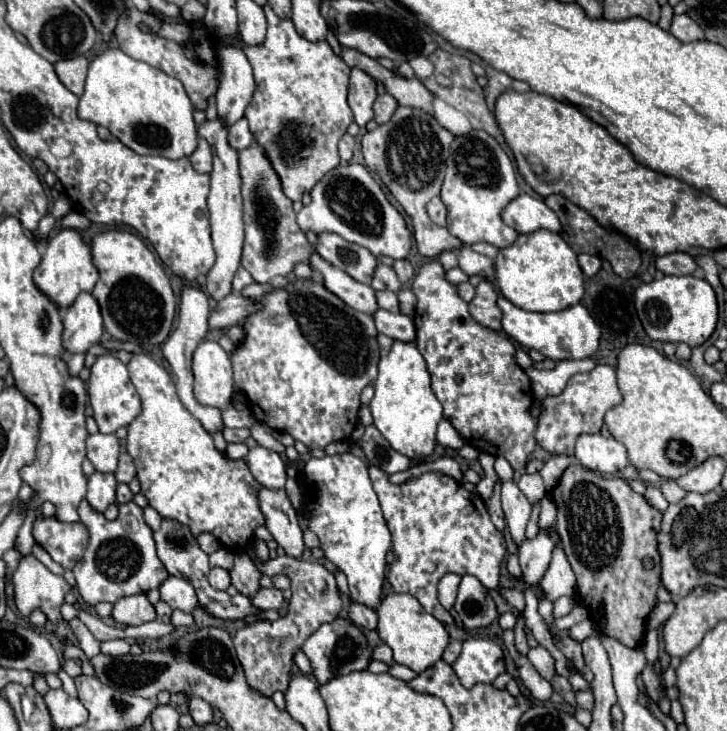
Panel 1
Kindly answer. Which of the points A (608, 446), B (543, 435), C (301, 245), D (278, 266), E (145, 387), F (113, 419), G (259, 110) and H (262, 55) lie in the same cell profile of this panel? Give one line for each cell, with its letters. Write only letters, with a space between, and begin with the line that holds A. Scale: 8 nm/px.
A
B
C D
E
F
G H

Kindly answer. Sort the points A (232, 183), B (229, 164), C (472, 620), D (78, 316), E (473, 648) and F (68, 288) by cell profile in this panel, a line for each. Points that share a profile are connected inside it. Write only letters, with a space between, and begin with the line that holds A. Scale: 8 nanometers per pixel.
A B
C
D
E
F

